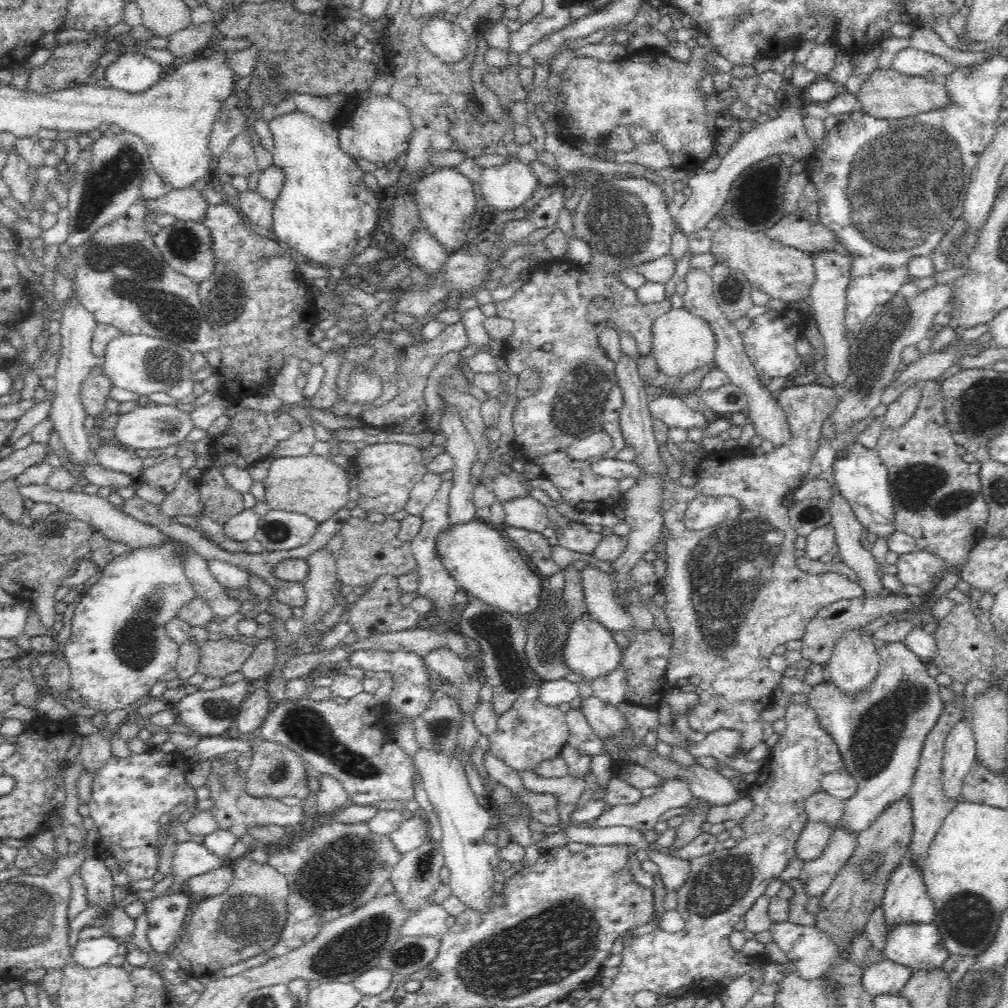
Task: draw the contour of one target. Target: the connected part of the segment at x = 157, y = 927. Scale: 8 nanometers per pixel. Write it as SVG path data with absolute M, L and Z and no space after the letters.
M186 890L170 892L145 904L145 912L150 922L148 942L156 953L163 955L178 942L190 910L190 897Z

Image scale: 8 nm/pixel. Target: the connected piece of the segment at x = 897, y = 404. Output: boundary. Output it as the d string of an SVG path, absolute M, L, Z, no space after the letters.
M910 386L908 390L900 395L892 405L887 408L883 419L884 430L898 432L913 417L917 409L921 392L920 386Z

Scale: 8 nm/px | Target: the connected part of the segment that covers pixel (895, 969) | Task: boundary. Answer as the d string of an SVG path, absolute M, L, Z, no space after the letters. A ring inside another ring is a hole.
M884 956L877 965L865 969L863 987L872 1000L882 995L902 995L912 973L910 968L893 963Z

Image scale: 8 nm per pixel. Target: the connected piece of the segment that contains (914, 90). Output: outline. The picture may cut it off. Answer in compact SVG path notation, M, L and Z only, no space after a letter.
M876 69L864 80L857 94L854 94L864 113L879 119L903 119L950 108L954 101L944 82L926 76L908 76L889 69Z

